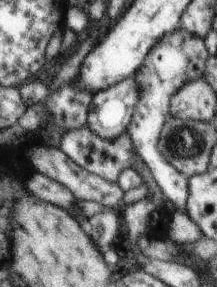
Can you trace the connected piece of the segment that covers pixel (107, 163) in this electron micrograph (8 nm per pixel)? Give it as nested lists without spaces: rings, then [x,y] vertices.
[[[86,125],[66,131],[61,137],[59,145],[59,148],[79,166],[94,175],[103,177],[109,182],[116,182],[122,170],[126,168],[134,168],[139,173],[140,169],[131,163],[134,159],[133,155],[136,154],[136,150],[133,147],[134,144],[127,131],[111,142],[92,133]]]

